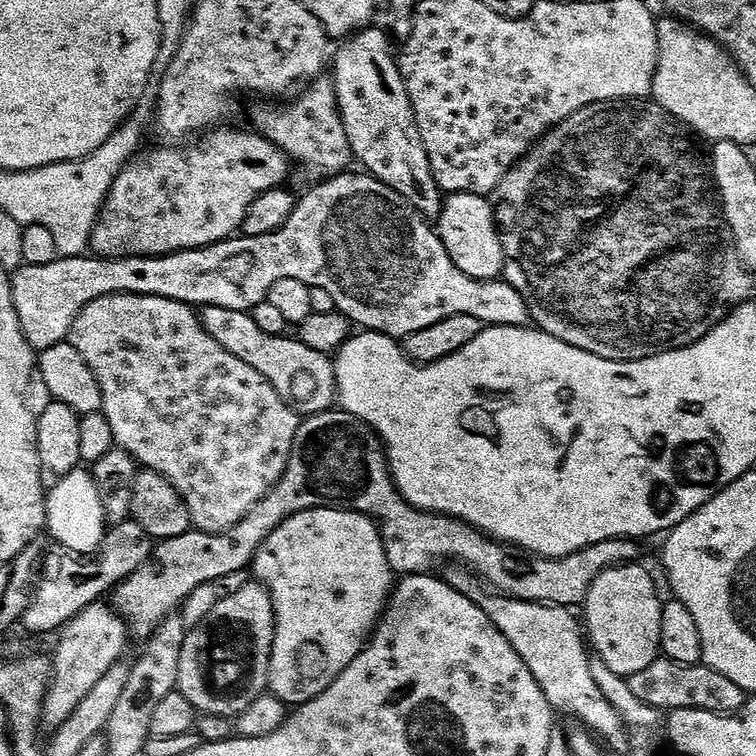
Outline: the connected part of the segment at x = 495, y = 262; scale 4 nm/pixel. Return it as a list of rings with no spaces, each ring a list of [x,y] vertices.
[[[473,192],[449,195],[438,217],[438,231],[440,241],[462,274],[475,280],[494,280],[503,273],[504,247],[500,241],[500,229],[496,226],[496,210],[489,197]]]

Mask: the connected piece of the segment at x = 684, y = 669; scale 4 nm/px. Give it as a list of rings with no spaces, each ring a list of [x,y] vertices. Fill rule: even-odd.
[[[658,658],[646,666],[646,670],[638,670],[638,674],[627,677],[633,694],[650,706],[667,710],[669,713],[679,708],[693,708],[707,712],[731,714],[740,711],[748,703],[750,696],[738,682],[730,682],[726,674],[718,674],[718,670],[709,668],[707,664],[679,664],[673,660]]]

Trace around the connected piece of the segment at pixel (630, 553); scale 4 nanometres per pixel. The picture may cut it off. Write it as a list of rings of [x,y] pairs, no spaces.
[[[329,410],[327,412],[319,412],[316,416],[307,417],[301,423],[298,434],[294,438],[294,446],[292,447],[292,456],[288,459],[288,465],[284,471],[284,477],[277,482],[277,484],[266,494],[266,498],[262,498],[262,502],[258,502],[254,506],[254,510],[249,516],[242,522],[238,522],[233,528],[230,529],[230,534],[217,534],[215,532],[197,532],[195,530],[189,530],[186,534],[178,534],[178,538],[166,538],[159,541],[153,547],[152,554],[149,560],[142,566],[138,566],[138,570],[134,570],[134,574],[130,574],[130,578],[126,578],[121,584],[116,585],[114,591],[111,593],[110,601],[125,616],[126,619],[132,623],[132,636],[139,642],[147,642],[149,638],[156,633],[156,628],[160,623],[166,619],[167,616],[173,615],[183,605],[184,601],[188,599],[188,596],[194,590],[198,590],[198,586],[203,584],[214,584],[217,582],[224,582],[227,576],[232,576],[235,572],[240,572],[244,567],[251,565],[256,559],[256,552],[262,546],[262,542],[267,536],[278,526],[282,526],[282,522],[286,522],[286,518],[290,518],[294,514],[299,512],[305,512],[306,510],[314,510],[315,508],[346,508],[349,512],[360,512],[364,516],[369,516],[372,520],[375,520],[379,530],[380,537],[384,543],[384,549],[386,550],[386,558],[390,562],[393,573],[397,577],[403,578],[405,576],[423,576],[431,573],[432,568],[436,564],[436,560],[452,560],[448,562],[455,562],[457,565],[463,566],[465,569],[474,570],[475,575],[479,577],[481,581],[493,584],[491,587],[495,589],[497,593],[505,596],[512,597],[513,600],[525,600],[526,602],[534,602],[535,604],[554,604],[558,608],[568,608],[569,606],[583,605],[584,596],[590,590],[590,586],[594,582],[594,578],[598,578],[598,574],[602,574],[607,568],[616,568],[619,564],[634,564],[641,559],[640,547],[641,545],[635,540],[607,540],[606,542],[598,542],[594,546],[586,546],[582,550],[578,550],[572,556],[563,556],[562,558],[546,558],[545,556],[534,556],[523,550],[509,551],[505,545],[495,541],[490,536],[484,535],[479,532],[477,528],[472,528],[468,524],[463,524],[458,519],[451,516],[437,516],[435,512],[420,512],[416,508],[412,508],[406,503],[400,496],[400,492],[396,489],[396,485],[392,482],[392,473],[388,471],[388,458],[384,451],[384,445],[380,443],[380,437],[368,427],[367,424],[363,424],[361,420],[350,418],[348,413],[343,410]]]

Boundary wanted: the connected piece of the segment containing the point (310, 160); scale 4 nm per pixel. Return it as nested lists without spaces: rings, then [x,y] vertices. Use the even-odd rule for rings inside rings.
[[[317,78],[291,102],[281,104],[284,104],[281,108],[253,110],[255,131],[283,150],[293,165],[301,164],[305,174],[313,176],[313,181],[320,182],[325,178],[347,173],[351,169],[348,167],[354,164],[352,147],[346,138],[346,126],[342,126],[336,101],[336,87],[332,85],[331,79]],[[292,102],[293,104],[288,104]]]

